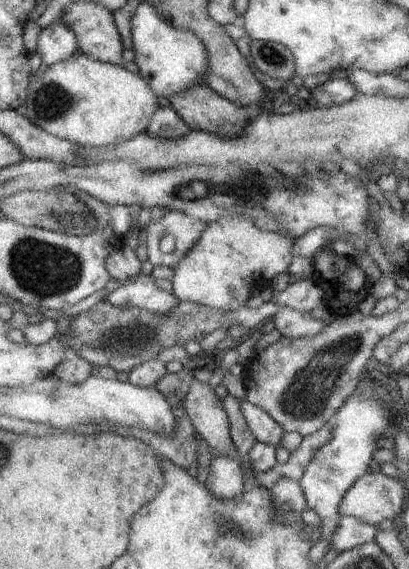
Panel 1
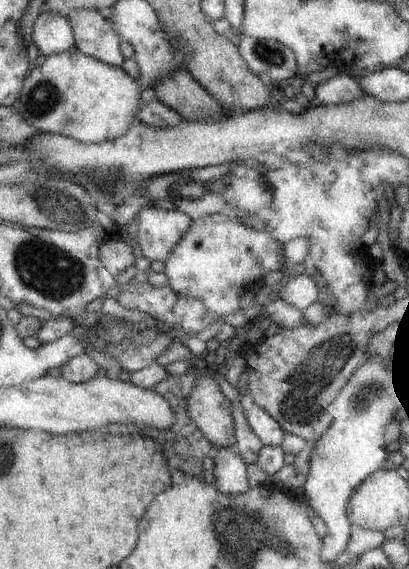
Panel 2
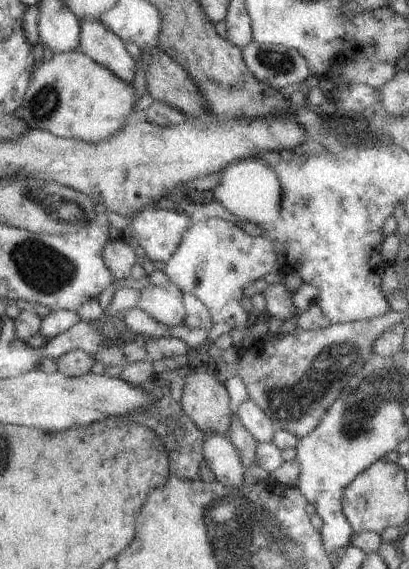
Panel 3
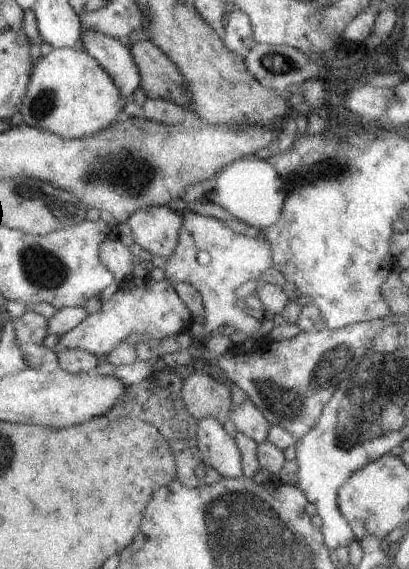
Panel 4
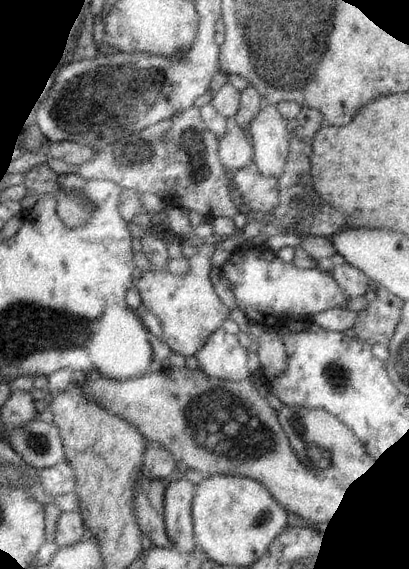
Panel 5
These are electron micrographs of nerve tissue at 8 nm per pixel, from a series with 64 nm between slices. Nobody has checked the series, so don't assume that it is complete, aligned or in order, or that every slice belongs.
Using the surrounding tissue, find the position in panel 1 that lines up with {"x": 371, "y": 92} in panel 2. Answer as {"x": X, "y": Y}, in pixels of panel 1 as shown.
{"x": 376, "y": 95}

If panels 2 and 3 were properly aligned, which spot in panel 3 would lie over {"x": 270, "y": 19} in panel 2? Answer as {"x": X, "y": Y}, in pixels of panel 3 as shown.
{"x": 275, "y": 22}

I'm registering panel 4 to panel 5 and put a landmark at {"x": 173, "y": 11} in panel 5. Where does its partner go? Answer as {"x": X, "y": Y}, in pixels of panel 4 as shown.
{"x": 363, "y": 510}

